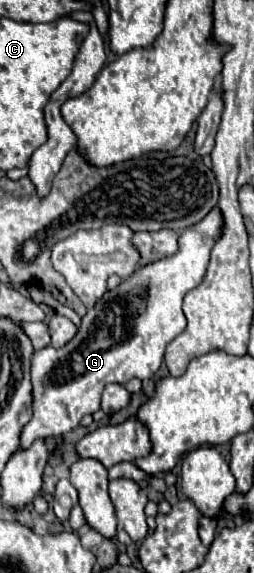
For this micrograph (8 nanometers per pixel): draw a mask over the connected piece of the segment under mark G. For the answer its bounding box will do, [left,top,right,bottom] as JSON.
[21,209,221,449]

